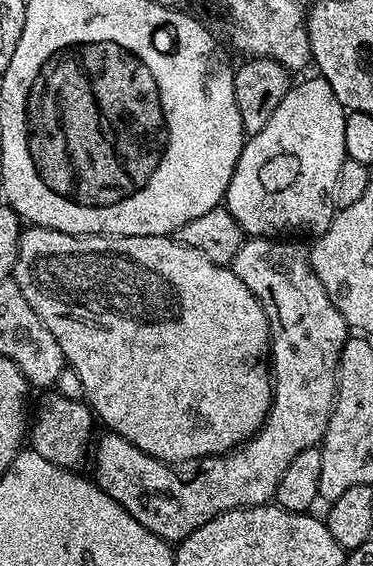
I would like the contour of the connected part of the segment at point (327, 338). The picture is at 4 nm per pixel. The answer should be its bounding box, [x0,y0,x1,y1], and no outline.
[93,236,349,544]

